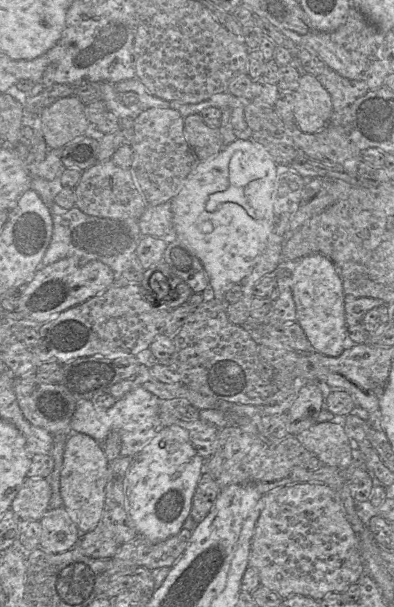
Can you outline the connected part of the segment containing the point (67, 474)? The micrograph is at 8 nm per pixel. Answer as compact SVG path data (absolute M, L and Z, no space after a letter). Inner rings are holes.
M83 433L68 436L60 472L60 495L81 534L93 530L101 520L108 465L102 443Z

